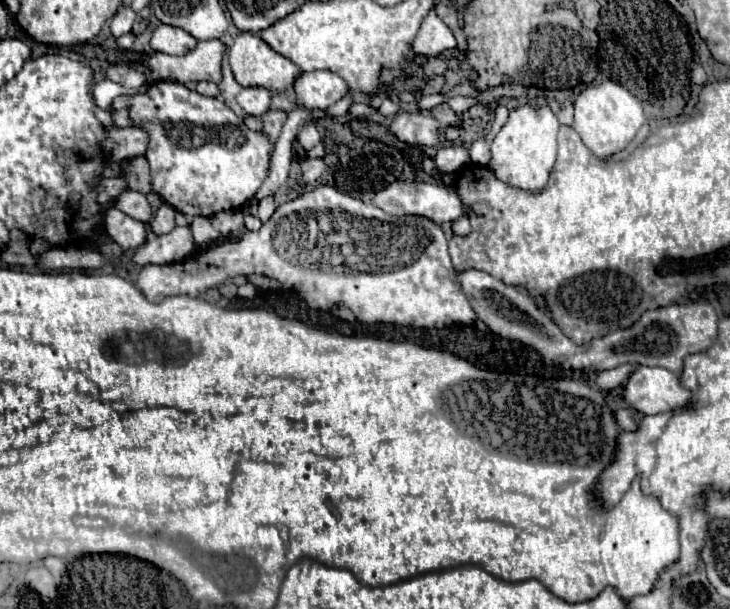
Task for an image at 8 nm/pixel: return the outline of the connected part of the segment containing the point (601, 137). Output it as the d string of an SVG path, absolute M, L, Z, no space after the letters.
M606 80L602 84L589 84L574 102L572 128L580 134L584 146L598 158L608 158L628 148L642 124L646 124L646 116L640 100L612 80Z

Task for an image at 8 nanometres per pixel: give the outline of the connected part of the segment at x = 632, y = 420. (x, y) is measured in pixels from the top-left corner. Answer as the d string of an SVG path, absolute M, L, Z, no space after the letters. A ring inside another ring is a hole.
M620 410L616 412L616 422L624 432L632 432L638 430L638 422L636 422L636 414L632 410Z

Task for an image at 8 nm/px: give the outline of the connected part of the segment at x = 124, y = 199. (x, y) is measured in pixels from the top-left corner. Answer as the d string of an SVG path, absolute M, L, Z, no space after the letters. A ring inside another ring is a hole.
M122 192L118 196L118 200L114 202L114 206L118 210L122 210L124 214L128 214L130 218L134 218L138 222L144 222L144 224L152 216L152 208L146 202L146 196L144 194L138 194L138 192Z

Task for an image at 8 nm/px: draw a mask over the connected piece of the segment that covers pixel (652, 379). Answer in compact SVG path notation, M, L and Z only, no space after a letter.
M640 366L624 388L624 400L638 412L652 416L688 406L692 392L682 386L678 372Z

